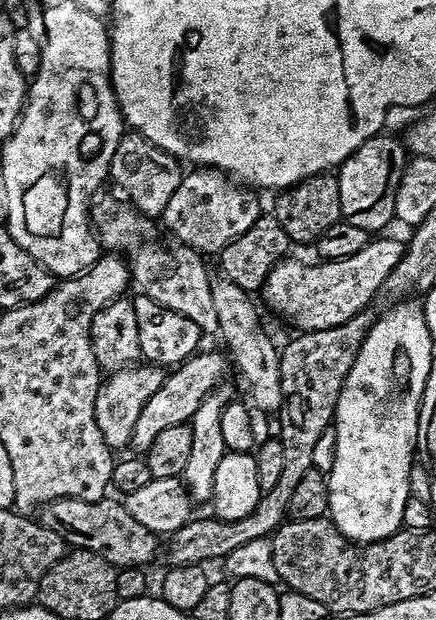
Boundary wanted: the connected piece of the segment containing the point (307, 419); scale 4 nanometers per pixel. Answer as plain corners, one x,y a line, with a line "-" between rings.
361,311
349,318
349,322
341,322
341,326
329,326
329,330
299,332
287,345
282,345
280,370
283,429
280,432
278,429
277,438
281,446
285,446
285,451
280,480
274,484
273,490
260,496
253,514
245,514
245,518
192,518
185,526
181,526
181,530
170,533
165,540
166,563
170,567
193,566
207,560
222,561
233,554
237,546
245,546
245,542
253,542
253,538
270,537
288,519
289,498
293,498
293,490
311,469
317,438
321,438
321,434
332,427
341,386
361,350
361,342
365,342
367,332
371,329
372,321
367,320
367,315
366,311

